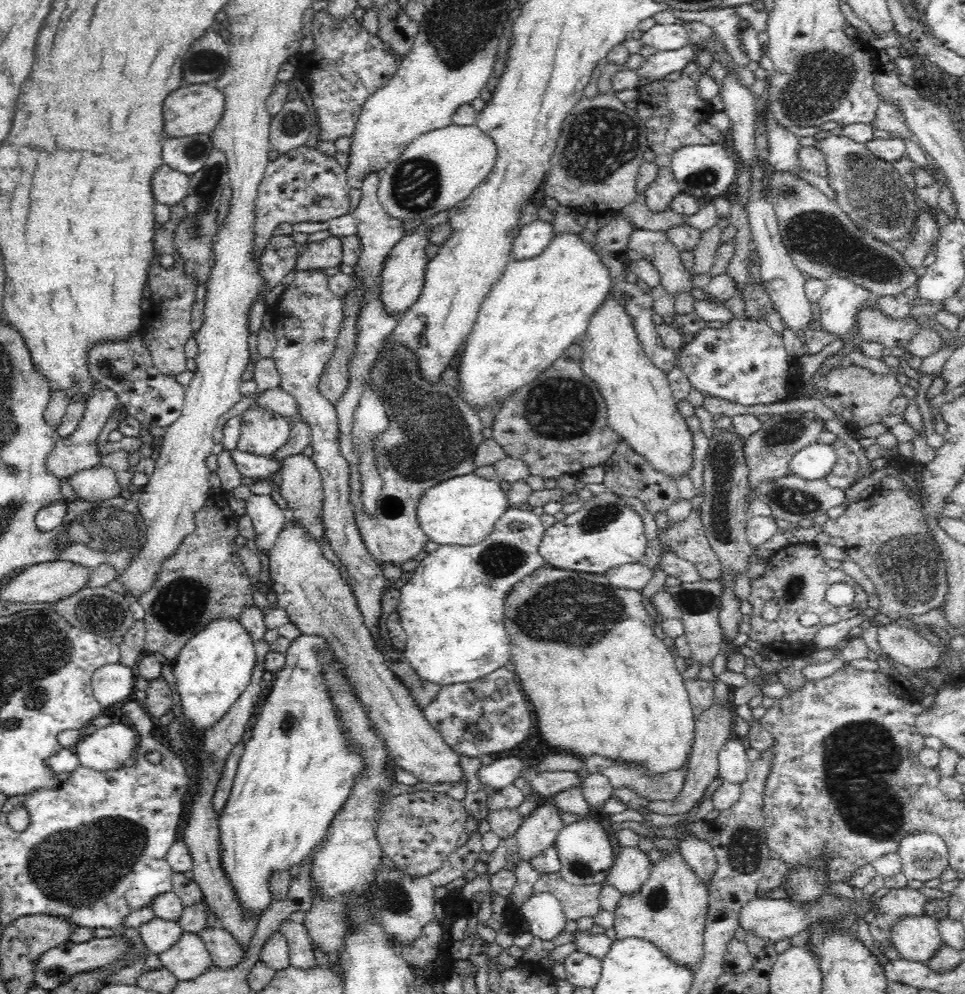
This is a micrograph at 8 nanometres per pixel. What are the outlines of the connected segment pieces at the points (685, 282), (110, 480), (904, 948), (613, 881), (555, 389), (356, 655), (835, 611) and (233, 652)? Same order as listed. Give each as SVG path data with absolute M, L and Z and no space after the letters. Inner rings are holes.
M637 229L630 234L628 248L640 252L659 271L661 286L672 296L691 294L692 276L682 264L680 250L668 239L666 231Z
M103 464L80 470L67 480L74 489L73 500L86 503L108 501L125 493L115 472Z
M924 914L899 921L894 926L894 943L902 959L927 965L944 946L944 939L938 920Z
M621 846L618 852L606 883L617 888L622 894L640 890L651 872L648 854L633 846Z
M571 344L546 370L543 370L532 382L515 390L501 404L493 425L493 439L500 445L507 456L522 460L528 465L528 471L542 479L557 479L560 474L578 475L586 468L603 465L622 440L608 426L606 401L581 367L583 350L581 345Z
M286 524L282 532L278 534L269 559L269 576L273 585L272 589L277 595L277 606L286 610L289 622L292 622L301 634L323 635L330 643L335 657L340 664L345 666L345 675L351 680L357 700L365 707L370 728L377 734L377 740L385 746L385 752L389 754L389 758L396 764L396 767L411 772L420 782L428 782L428 784L436 784L436 782L456 784L463 780L464 773L459 765L460 754L448 747L440 731L428 722L423 709L420 709L412 699L411 690L408 690L408 687L387 665L386 658L376 648L369 629L364 625L364 618L351 586L342 577L338 567L324 557L319 542L314 541L304 529Z
M798 543L795 545L786 545L776 552L776 556L769 557L772 566L768 566L760 578L750 581L750 584L752 584L751 593L747 600L752 605L752 615L750 616L749 623L752 627L752 630L750 630L749 633L749 637L752 641L760 642L760 644L763 644L763 646L768 649L774 648L774 650L778 650L780 654L786 654L786 652L790 652L790 648L798 648L798 646L806 646L806 644L810 644L810 642L812 642L812 640L818 635L820 628L857 617L862 610L868 608L869 595L864 589L862 589L862 587L860 587L860 584L856 583L856 581L854 581L854 579L848 574L845 574L841 568L837 570L829 568L826 565L826 560L822 555L818 554L818 550L814 548L814 544ZM838 583L848 584L854 589L855 599L848 604L848 606L838 608L837 606L832 606L826 600L826 589L829 586ZM774 598L776 598L778 604L780 604L780 614L778 614L776 620L770 622L770 620L764 620L764 618L762 618L762 608L766 606L766 602L770 602L770 600L774 600ZM806 612L808 612L808 614L816 614L816 616L818 616L818 624L814 624L814 626L810 626L810 628L802 626L799 618L802 614L806 614Z
M218 616L202 631L192 635L172 661L177 692L186 715L186 725L198 737L232 706L246 690L256 664L255 642L234 616Z

